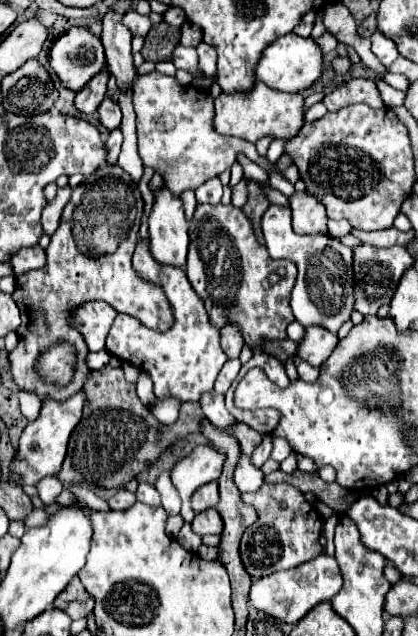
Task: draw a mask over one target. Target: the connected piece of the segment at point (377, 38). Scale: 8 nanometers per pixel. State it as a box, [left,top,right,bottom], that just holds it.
[371,31,399,67]

